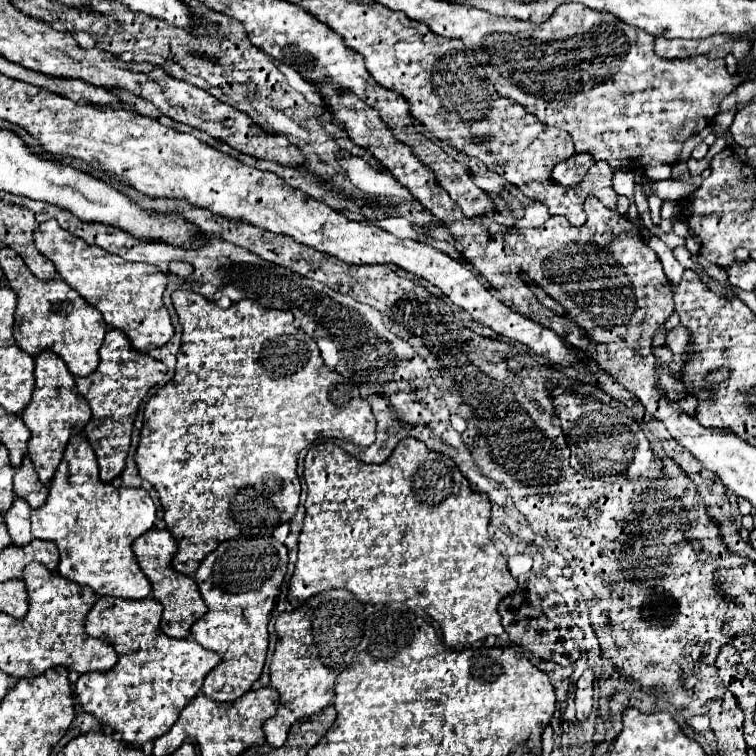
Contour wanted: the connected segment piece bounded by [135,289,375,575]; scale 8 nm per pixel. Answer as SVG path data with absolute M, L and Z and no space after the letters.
M175 291L171 295L175 313L179 315L179 323L183 327L183 343L177 355L175 375L173 379L155 395L149 399L145 407L145 419L143 419L143 429L141 429L141 441L135 453L137 469L143 479L147 479L155 491L159 493L161 505L163 505L163 519L167 523L167 529L177 541L177 553L173 557L173 567L175 571L183 575L193 575L199 567L199 563L215 551L215 547L221 541L239 537L239 535L265 535L267 531L273 531L281 523L287 523L293 519L297 505L299 505L299 493L301 493L301 483L297 477L297 455L303 447L311 445L319 433L323 437L333 437L333 439L347 439L359 447L369 447L375 441L375 417L371 413L371 405L359 395L357 387L351 385L345 377L341 377L335 371L329 371L323 365L323 359L319 355L317 343L307 337L301 329L293 327L293 315L291 311L277 311L277 309L267 309L255 301L239 301L233 303L229 309L221 309L217 303L211 303L203 299L201 295L193 291Z

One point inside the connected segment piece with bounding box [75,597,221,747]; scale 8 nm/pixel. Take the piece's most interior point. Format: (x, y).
(156, 676)

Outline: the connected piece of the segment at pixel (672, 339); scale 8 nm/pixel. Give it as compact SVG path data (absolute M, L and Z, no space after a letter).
M677 325L675 329L671 329L667 333L667 347L673 351L673 361L671 361L671 369L679 369L683 365L683 353L685 353L685 345L689 341L689 333L683 325Z

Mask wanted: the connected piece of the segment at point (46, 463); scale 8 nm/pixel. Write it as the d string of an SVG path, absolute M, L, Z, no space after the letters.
M43 351L35 359L35 391L31 403L21 413L27 429L31 431L29 441L29 459L35 465L35 471L43 485L49 485L57 465L61 463L63 451L71 439L71 435L79 435L87 421L91 419L91 409L87 407L87 401L77 395L75 391L75 379L69 373L63 359L59 359L51 351Z

